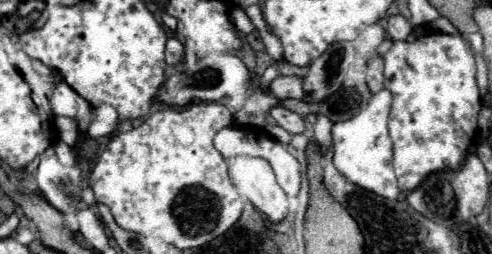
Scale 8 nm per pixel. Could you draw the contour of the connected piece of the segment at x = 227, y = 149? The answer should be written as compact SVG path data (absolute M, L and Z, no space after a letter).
M227 126L223 130L219 130L215 134L215 140L213 140L215 148L219 150L219 154L223 158L237 158L237 156L251 156L251 158L263 158L271 164L273 172L275 172L275 178L279 182L279 186L283 188L283 192L287 196L297 196L299 194L299 184L301 184L301 172L299 172L299 162L295 160L293 154L289 154L289 150L279 144L277 140L273 140L271 136L267 134L259 134L255 130L245 130L245 128L233 128L233 126Z

